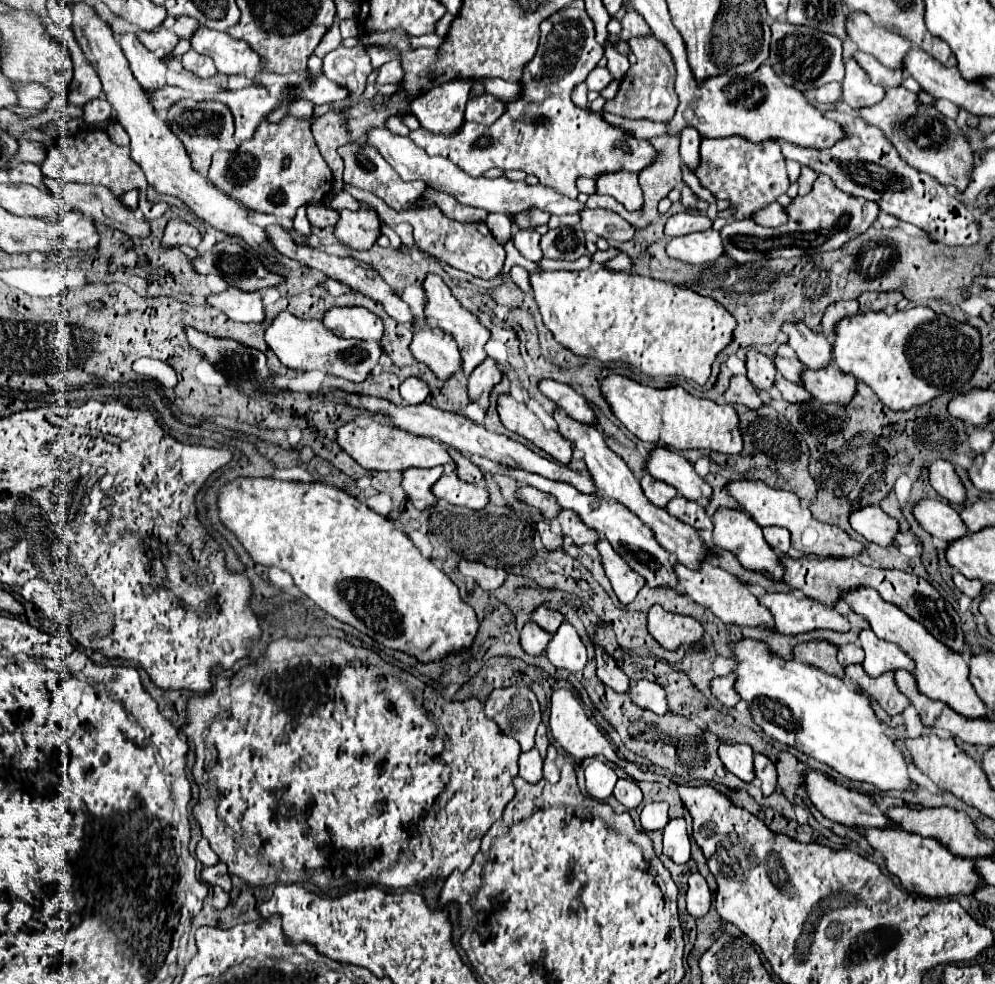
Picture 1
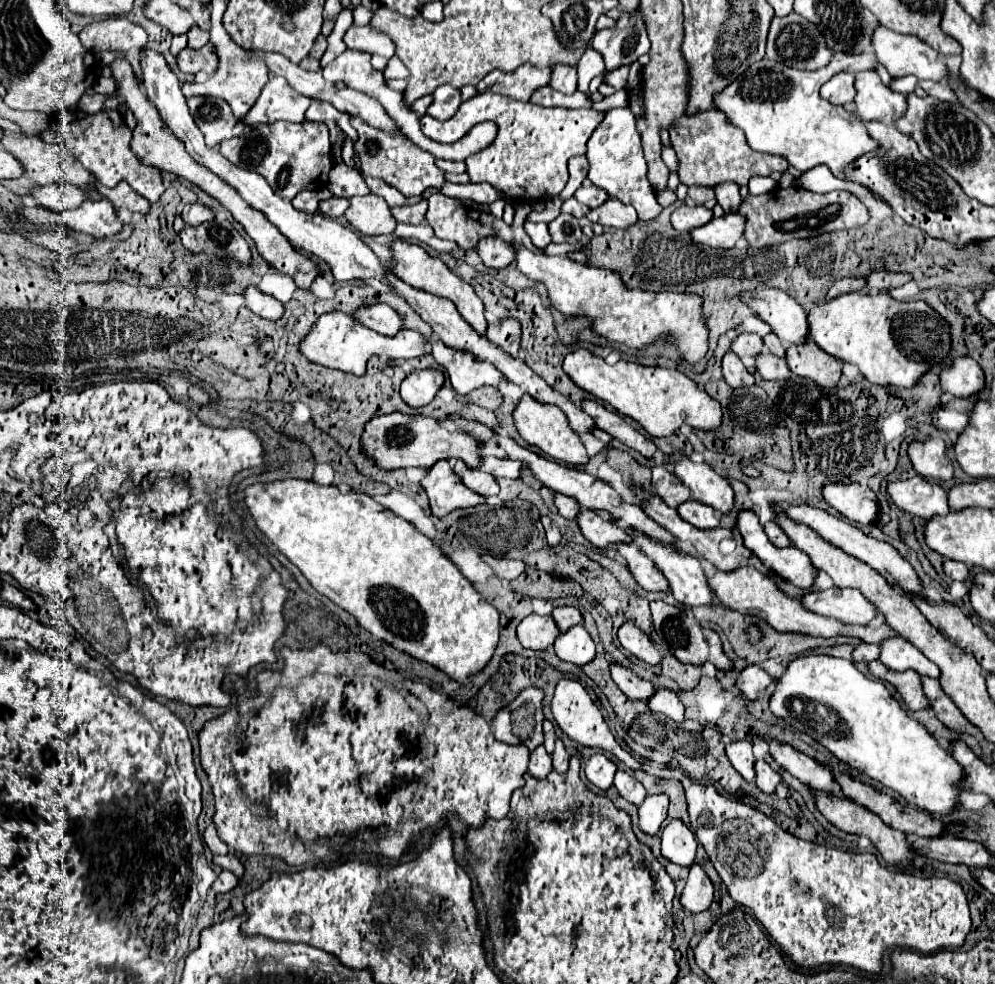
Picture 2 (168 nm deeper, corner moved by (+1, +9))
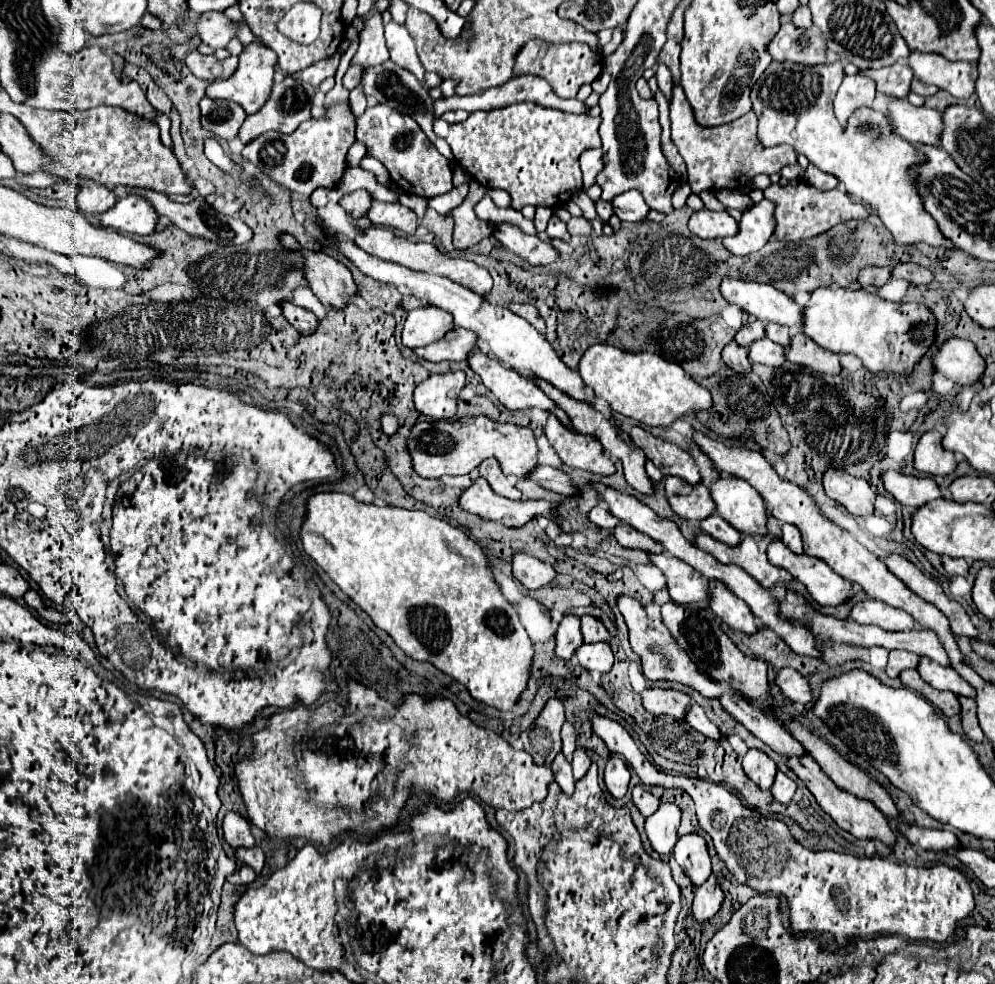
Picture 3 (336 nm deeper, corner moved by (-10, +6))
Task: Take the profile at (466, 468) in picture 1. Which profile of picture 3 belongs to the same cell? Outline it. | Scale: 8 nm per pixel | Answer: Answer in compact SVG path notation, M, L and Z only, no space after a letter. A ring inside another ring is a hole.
M535 466L535 470L527 474L527 480L563 496L571 496L575 492L575 488L569 482L569 476L563 470L557 470L551 466Z

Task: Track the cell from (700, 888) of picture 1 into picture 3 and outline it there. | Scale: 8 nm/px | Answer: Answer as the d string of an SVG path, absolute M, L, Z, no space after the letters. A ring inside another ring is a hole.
M709 876L705 884L701 884L695 890L695 900L693 900L693 916L699 922L705 922L713 918L723 904L723 890L719 888L715 876Z

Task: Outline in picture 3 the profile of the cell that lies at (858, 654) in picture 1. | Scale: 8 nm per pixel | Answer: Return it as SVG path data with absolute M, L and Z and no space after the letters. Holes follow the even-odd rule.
M891 650L889 652L889 662L885 666L885 672L887 672L887 676L897 678L901 670L915 668L917 660L919 660L917 654L911 654L911 652L905 652L905 650Z

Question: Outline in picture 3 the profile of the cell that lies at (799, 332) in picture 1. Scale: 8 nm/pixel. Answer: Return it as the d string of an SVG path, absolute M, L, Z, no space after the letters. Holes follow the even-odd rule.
M725 278L721 294L727 302L739 306L747 314L753 314L761 322L775 322L793 330L803 328L803 308L771 284Z

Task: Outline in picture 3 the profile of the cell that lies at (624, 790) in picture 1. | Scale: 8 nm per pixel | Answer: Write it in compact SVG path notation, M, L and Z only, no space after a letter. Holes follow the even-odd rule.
M635 786L633 788L633 802L639 808L639 812L647 818L655 812L655 808L659 806L659 798L655 798L649 790L645 790L643 786Z

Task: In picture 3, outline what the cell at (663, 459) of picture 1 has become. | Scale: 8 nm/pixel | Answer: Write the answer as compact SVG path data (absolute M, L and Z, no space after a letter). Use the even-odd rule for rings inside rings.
M719 476L709 484L717 514L733 528L745 534L765 534L767 510L761 494L745 480L735 476Z

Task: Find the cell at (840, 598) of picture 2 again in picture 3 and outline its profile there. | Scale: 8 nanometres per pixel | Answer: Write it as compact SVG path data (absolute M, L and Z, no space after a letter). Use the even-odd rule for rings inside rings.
M865 598L857 602L851 610L851 620L859 624L877 624L885 630L913 630L915 620L899 608L893 608L885 602L877 602L873 598Z

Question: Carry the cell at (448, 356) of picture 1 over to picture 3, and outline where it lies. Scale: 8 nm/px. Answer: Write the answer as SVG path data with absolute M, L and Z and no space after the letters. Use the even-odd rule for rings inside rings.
M479 350L469 352L467 362L469 368L481 376L485 388L489 388L505 408L541 408L551 414L559 414L561 422L571 428L565 412L561 412L561 408L557 408L557 404L553 404L553 400L549 400L529 378L517 374L515 370L503 368L497 358L481 354Z

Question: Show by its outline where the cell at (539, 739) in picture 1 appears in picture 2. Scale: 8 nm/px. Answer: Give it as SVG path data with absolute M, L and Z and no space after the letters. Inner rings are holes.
M546 719L544 721L544 747L548 753L554 751L554 741L556 741L556 733L554 733L554 725Z

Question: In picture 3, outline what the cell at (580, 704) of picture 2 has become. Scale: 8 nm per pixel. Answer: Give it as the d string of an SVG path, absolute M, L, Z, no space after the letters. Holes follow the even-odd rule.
M589 712L589 722L593 728L593 734L597 734L609 752L623 754L623 758L635 768L635 772L641 776L641 780L649 786L665 786L665 788L683 788L695 802L697 820L699 826L713 838L715 850L719 858L727 864L727 870L733 874L733 878L753 890L757 894L773 894L787 902L789 908L789 926L793 932L799 934L831 934L833 940L839 946L847 946L851 938L869 938L879 934L897 934L907 940L917 942L937 942L943 944L949 938L955 936L957 926L963 918L967 918L975 910L975 898L971 884L967 878L949 866L935 866L935 868L915 868L915 866L901 866L895 862L887 862L883 858L871 856L871 858L857 858L851 854L831 852L831 850L807 850L803 848L789 832L787 824L781 820L767 820L757 810L751 810L741 804L741 800L725 790L719 784L707 782L703 778L687 778L687 776L669 776L667 772L657 770L645 756L639 752L637 744L629 736L629 732L615 720L607 716L599 716L597 712Z

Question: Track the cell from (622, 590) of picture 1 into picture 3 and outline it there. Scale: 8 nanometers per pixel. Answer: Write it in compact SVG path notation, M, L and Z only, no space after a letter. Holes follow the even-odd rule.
M665 552L649 554L649 560L667 578L667 588L677 604L689 604L705 600L705 578L679 558L669 558Z

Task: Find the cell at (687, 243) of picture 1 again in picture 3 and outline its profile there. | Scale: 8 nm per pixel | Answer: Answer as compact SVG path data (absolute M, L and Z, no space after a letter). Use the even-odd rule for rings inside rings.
M761 200L743 212L739 220L739 232L735 236L723 238L723 246L735 256L747 256L761 250L773 234L773 202Z

